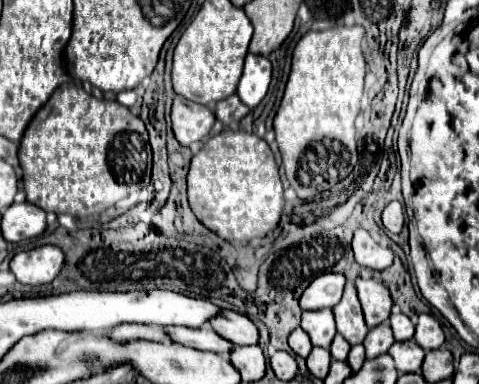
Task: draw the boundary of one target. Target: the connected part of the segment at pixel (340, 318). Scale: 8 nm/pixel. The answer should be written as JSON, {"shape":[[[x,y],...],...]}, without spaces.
{"shape":[[[346,282],[344,296],[342,296],[342,300],[332,308],[332,312],[334,312],[334,318],[336,318],[336,328],[338,328],[338,332],[340,332],[352,346],[364,342],[364,338],[366,338],[366,334],[368,334],[368,326],[366,326],[364,316],[362,316],[362,308],[360,308],[360,302],[358,302],[358,296],[356,296],[354,282]]]}

